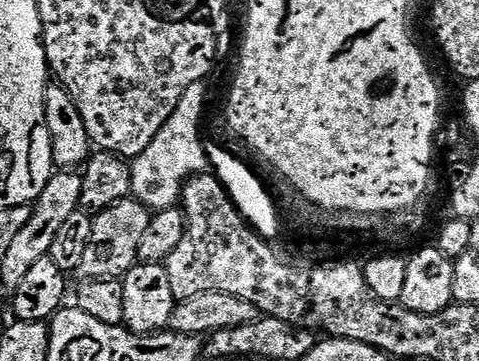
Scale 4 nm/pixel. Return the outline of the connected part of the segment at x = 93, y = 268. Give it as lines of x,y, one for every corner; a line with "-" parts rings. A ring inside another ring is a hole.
126,197
113,207
103,210
91,225
89,245
79,259
74,280
119,279
126,275
138,260
141,244
152,220
150,209
132,197
-
101,251
105,253
109,265
101,265

